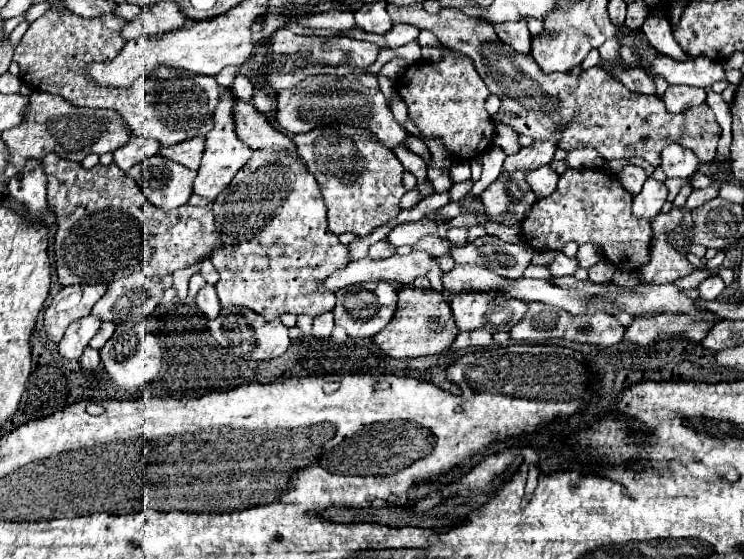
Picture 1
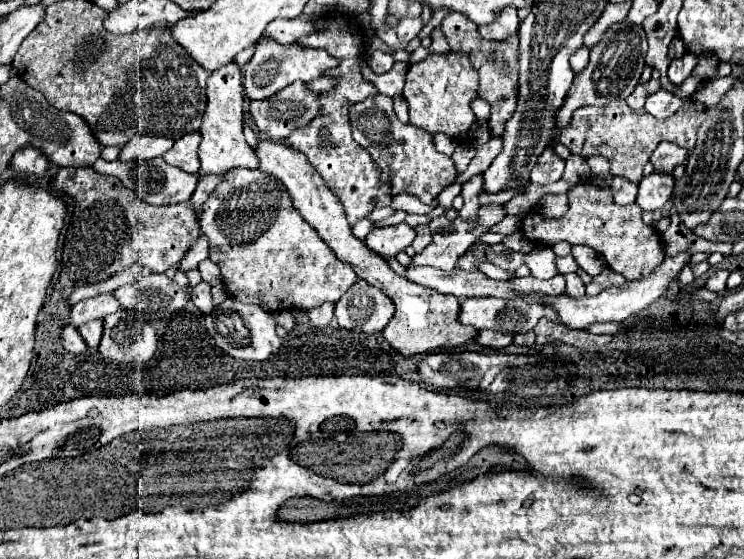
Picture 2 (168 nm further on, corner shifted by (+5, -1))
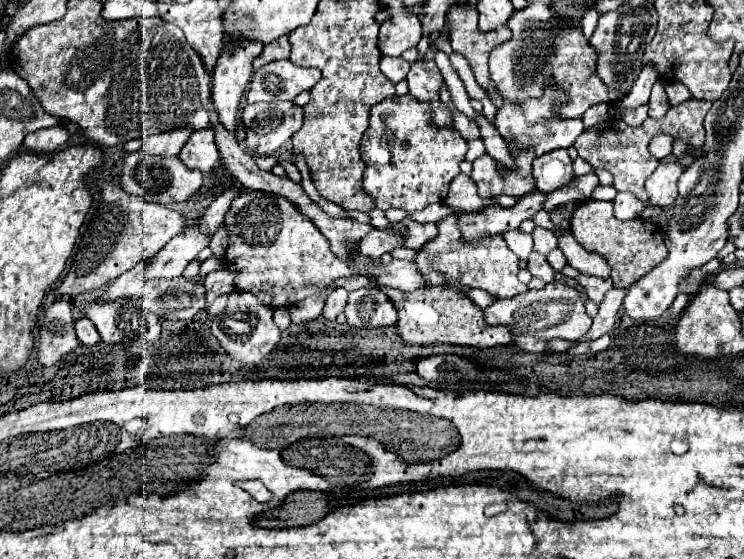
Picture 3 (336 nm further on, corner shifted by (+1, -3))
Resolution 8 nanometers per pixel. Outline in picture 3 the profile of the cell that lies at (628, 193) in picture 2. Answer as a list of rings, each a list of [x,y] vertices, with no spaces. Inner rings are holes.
[[[618,192],[614,198],[614,216],[618,220],[632,220],[632,218],[642,218],[644,202],[630,192]]]

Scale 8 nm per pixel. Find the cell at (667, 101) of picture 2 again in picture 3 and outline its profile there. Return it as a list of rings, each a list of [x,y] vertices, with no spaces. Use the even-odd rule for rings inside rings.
[[[656,82],[652,86],[652,94],[650,94],[650,100],[648,100],[648,108],[650,108],[650,116],[652,118],[662,118],[666,116],[668,108],[670,108],[670,102],[668,102],[668,96],[664,92],[664,86],[662,82]]]

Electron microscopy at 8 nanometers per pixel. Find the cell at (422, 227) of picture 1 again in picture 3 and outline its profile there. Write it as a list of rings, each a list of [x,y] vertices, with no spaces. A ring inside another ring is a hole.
[[[372,230],[368,236],[364,236],[360,240],[360,254],[378,260],[382,254],[392,252],[392,250],[396,250],[400,246],[404,246],[404,236],[400,232]]]

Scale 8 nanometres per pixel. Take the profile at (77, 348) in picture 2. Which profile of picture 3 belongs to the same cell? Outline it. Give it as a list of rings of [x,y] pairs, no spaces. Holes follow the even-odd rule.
[[[60,300],[54,302],[42,316],[40,322],[40,348],[38,362],[44,366],[56,364],[60,356],[74,352],[80,346],[74,332],[74,318],[70,312],[70,304]]]

